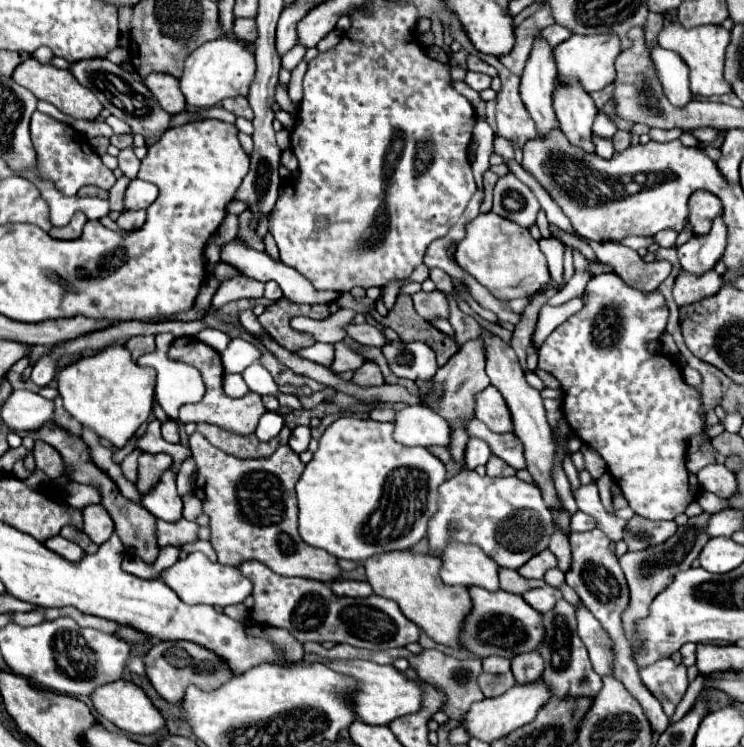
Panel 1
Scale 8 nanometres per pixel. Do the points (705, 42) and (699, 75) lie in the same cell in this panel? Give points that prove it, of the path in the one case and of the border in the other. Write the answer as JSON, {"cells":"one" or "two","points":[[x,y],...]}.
{"cells":"one","points":[[702,58]]}

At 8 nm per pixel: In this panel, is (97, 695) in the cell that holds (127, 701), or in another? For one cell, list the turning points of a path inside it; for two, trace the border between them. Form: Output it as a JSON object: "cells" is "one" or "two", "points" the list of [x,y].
{"cells":"one","points":[[113,693]]}

